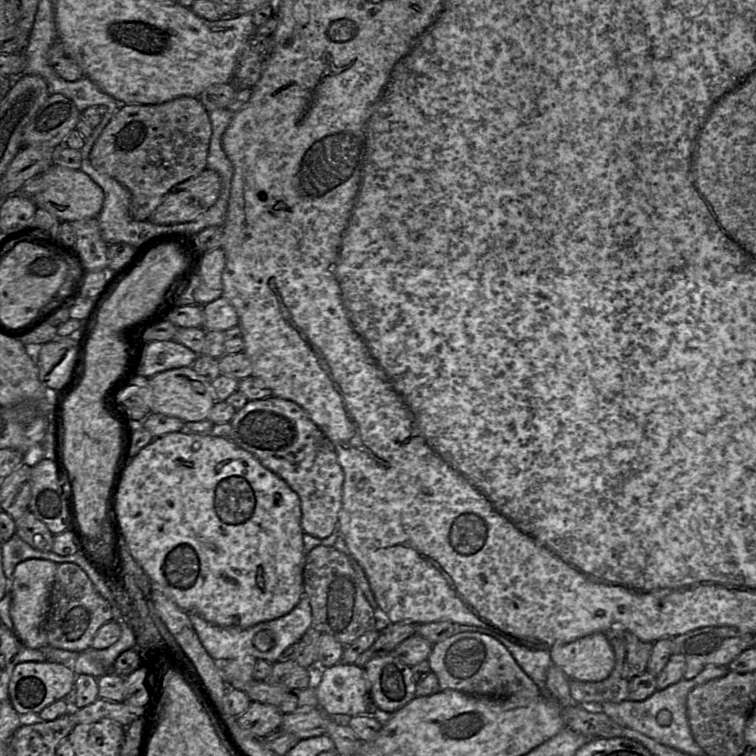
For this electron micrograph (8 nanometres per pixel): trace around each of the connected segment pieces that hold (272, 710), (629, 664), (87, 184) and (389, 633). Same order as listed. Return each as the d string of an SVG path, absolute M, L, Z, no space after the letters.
M252 701L247 710L237 717L239 726L254 735L264 738L280 728L284 713L276 706Z
M610 628L603 633L615 654L614 669L608 678L599 682L569 680L571 697L575 703L581 705L601 705L605 702L619 704L627 700L631 680L643 674L647 669L653 643L639 639L624 628Z
M52 164L42 176L45 189L31 197L37 208L47 210L61 221L72 222L85 218L97 218L103 205L104 192L83 171Z
M414 622L381 623L378 627L379 636L376 641L360 654L353 664L363 668L369 660L389 654L402 641L416 634L418 625L421 624Z

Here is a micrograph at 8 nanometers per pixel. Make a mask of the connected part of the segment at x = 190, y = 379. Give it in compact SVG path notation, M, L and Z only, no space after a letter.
M181 367L160 372L149 378L152 394L152 413L160 413L182 420L199 422L207 416L216 402L210 382L197 374L192 367Z

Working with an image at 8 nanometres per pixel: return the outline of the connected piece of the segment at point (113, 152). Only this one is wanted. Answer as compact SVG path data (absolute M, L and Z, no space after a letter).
M181 96L161 104L121 104L90 151L90 162L130 192L129 211L136 221L148 220L171 189L207 168L212 125L198 97Z

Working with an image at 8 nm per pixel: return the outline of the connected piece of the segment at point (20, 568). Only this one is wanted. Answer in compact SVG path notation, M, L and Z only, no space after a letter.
M27 559L15 567L12 576L10 616L16 636L28 648L40 649L48 644L44 622L58 564L44 559Z

